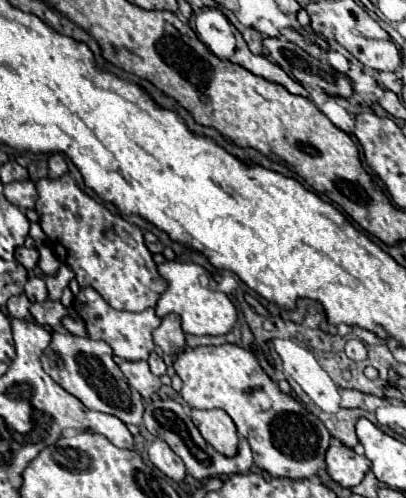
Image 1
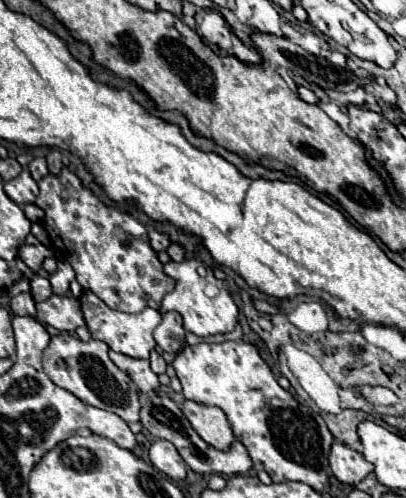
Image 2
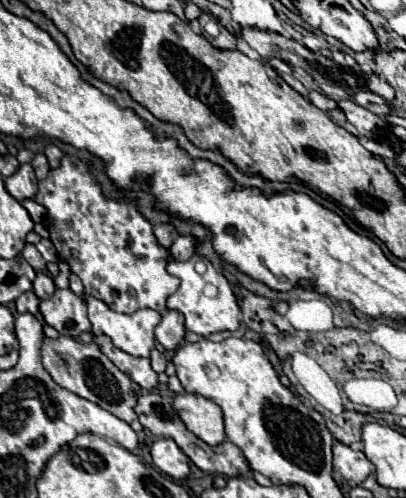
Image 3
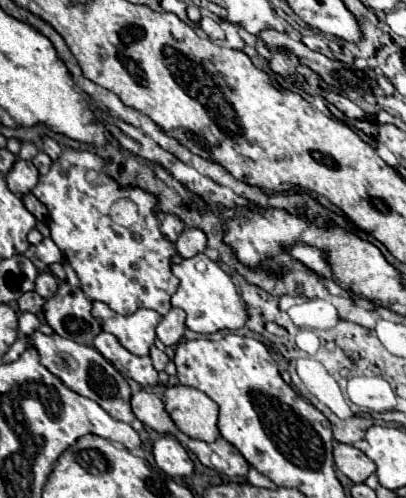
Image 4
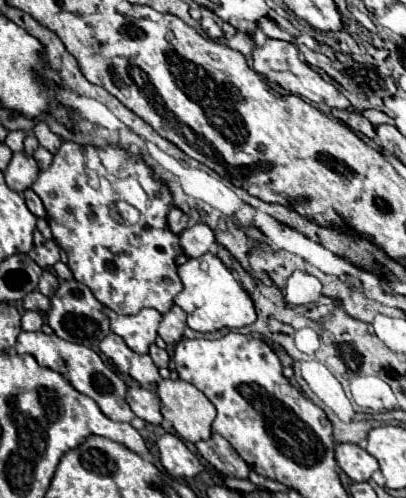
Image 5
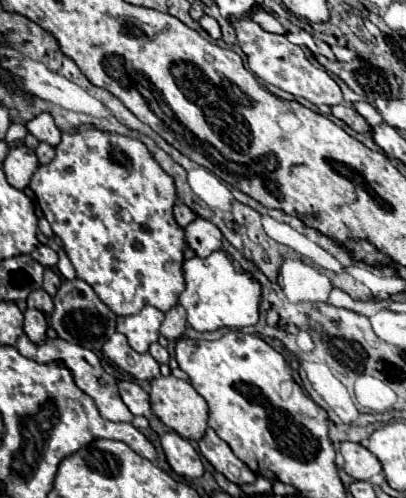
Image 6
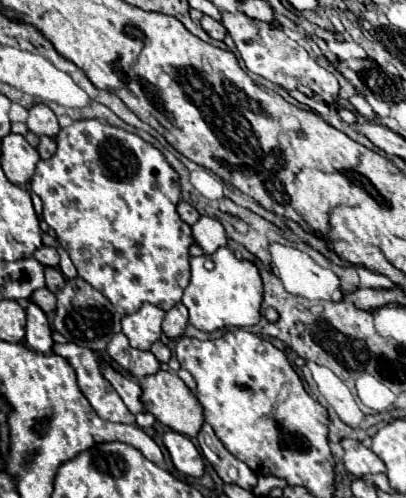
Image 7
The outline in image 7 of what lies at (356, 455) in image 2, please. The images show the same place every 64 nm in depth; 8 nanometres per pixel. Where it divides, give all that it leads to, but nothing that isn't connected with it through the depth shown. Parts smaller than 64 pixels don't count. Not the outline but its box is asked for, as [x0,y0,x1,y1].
[342,438,386,478]

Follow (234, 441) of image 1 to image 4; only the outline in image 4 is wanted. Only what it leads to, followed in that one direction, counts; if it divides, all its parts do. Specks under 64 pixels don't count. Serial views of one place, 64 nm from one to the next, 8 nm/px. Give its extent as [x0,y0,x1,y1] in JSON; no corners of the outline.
[166,386,218,442]

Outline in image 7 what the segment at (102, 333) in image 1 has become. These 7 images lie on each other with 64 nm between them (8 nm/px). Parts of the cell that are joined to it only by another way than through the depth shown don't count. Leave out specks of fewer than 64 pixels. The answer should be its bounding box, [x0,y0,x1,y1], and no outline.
[122,304,164,350]

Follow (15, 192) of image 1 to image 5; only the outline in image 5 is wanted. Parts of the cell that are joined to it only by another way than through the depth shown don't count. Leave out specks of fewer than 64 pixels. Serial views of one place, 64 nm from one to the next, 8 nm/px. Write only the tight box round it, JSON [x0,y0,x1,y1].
[4,152,40,194]

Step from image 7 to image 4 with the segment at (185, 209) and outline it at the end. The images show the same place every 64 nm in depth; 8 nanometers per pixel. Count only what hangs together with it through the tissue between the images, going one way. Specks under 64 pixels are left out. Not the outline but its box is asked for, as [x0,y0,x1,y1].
[160,214,184,242]

